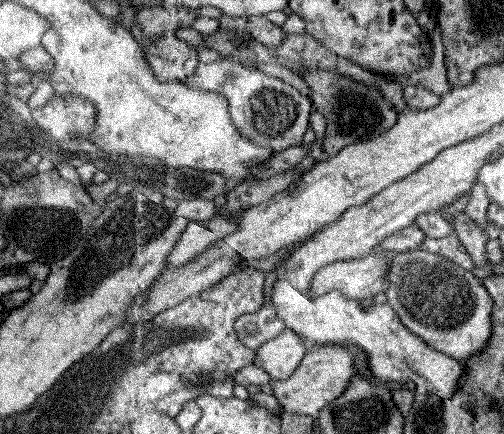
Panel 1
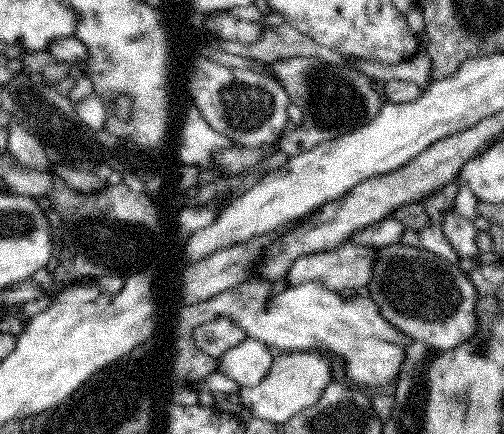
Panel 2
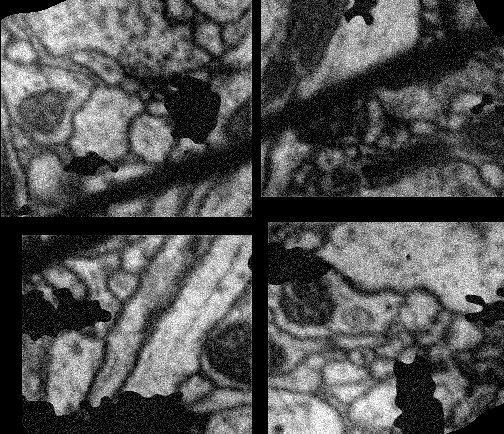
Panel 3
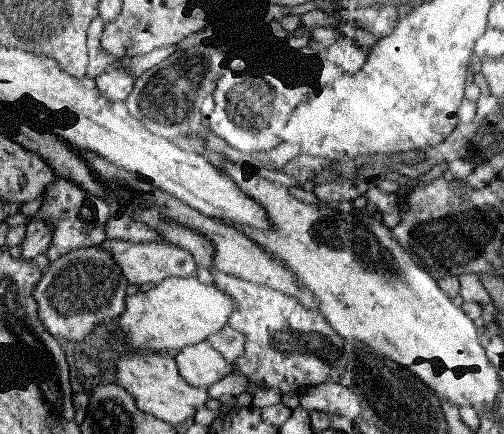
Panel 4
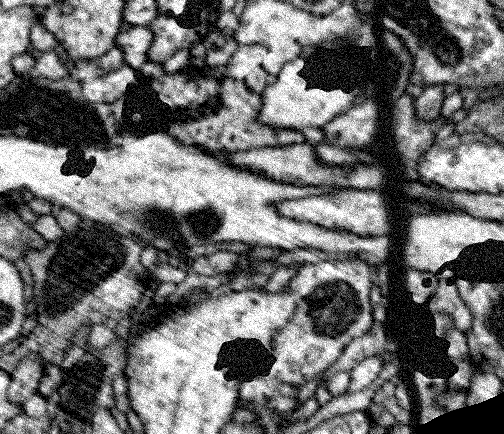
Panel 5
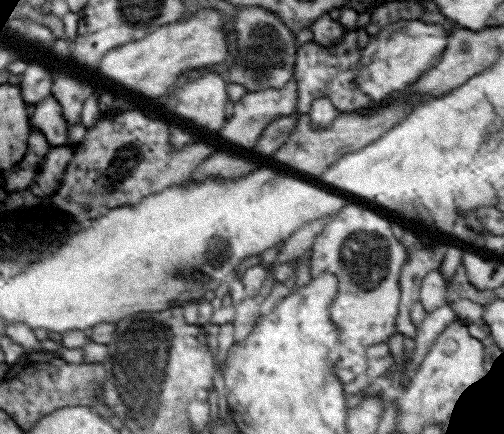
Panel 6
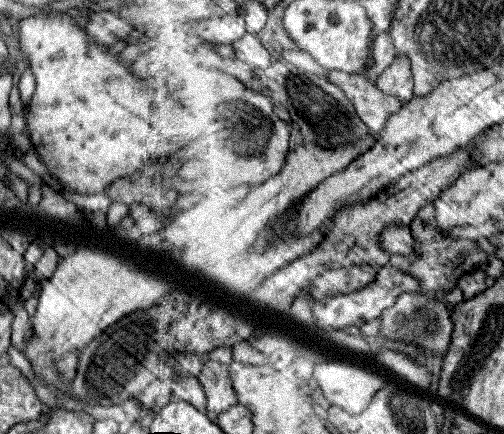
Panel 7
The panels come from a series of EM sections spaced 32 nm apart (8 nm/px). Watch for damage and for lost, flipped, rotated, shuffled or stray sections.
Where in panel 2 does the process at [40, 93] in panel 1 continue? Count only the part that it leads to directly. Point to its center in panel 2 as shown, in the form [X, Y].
[83, 86]

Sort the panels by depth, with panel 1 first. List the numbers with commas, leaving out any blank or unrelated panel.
1, 2, 3, 4, 5, 6, 7

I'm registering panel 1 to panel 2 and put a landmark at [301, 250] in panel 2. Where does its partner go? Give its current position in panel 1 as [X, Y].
[327, 256]

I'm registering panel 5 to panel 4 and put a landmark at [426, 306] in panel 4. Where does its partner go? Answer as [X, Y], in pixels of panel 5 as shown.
[83, 193]

